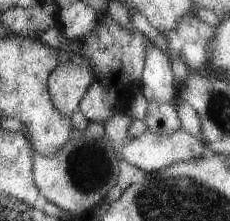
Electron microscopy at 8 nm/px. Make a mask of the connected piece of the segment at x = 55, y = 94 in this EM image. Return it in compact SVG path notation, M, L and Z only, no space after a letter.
M62 61L50 73L47 80L49 95L54 108L64 116L70 117L79 110L81 98L93 81L90 68Z

